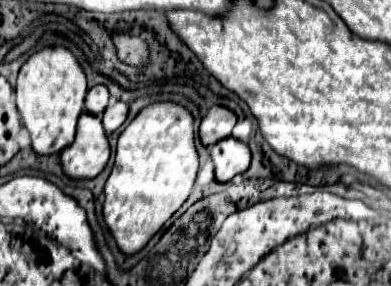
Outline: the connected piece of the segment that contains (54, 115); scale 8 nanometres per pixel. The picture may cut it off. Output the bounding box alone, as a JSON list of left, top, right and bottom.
[17,47,87,155]

